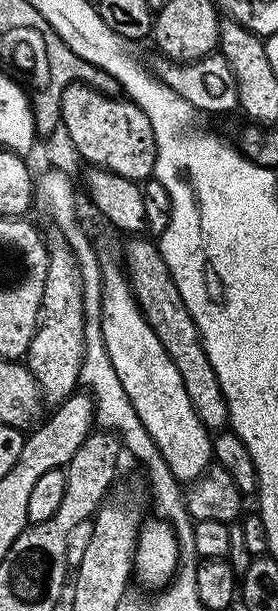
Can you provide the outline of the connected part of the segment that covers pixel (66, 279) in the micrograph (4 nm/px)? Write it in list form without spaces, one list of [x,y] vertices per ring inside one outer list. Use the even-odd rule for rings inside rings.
[[[53,246],[48,256],[44,296],[40,302],[40,321],[30,341],[26,365],[40,382],[45,404],[55,405],[73,394],[81,382],[81,367],[86,360],[84,338],[84,299],[80,269],[71,247]]]

